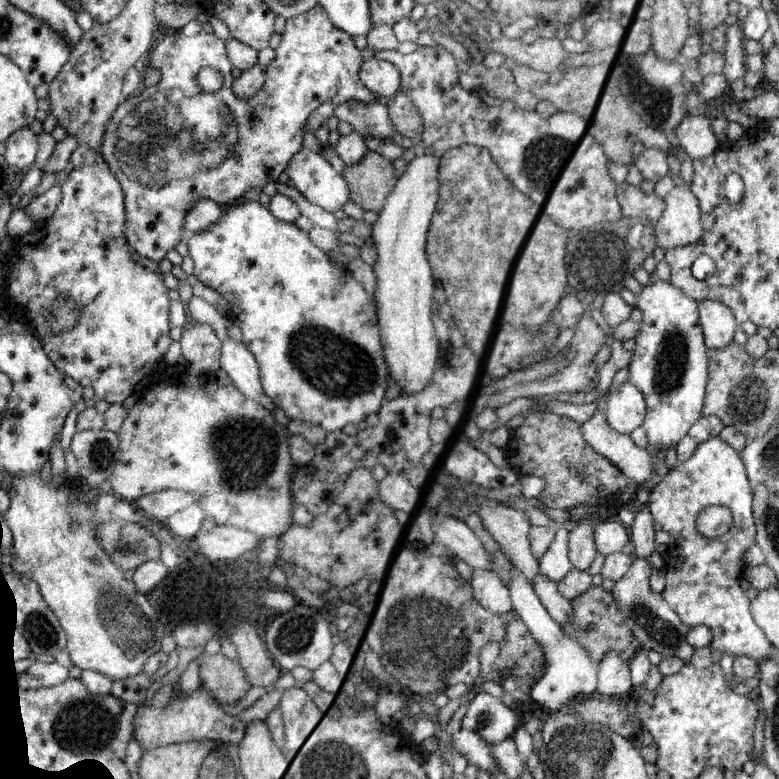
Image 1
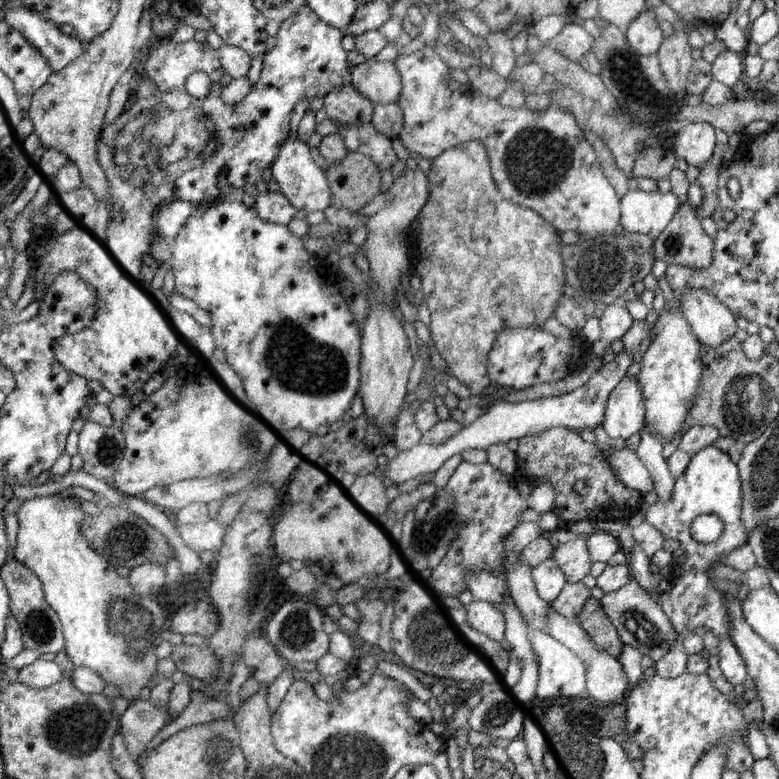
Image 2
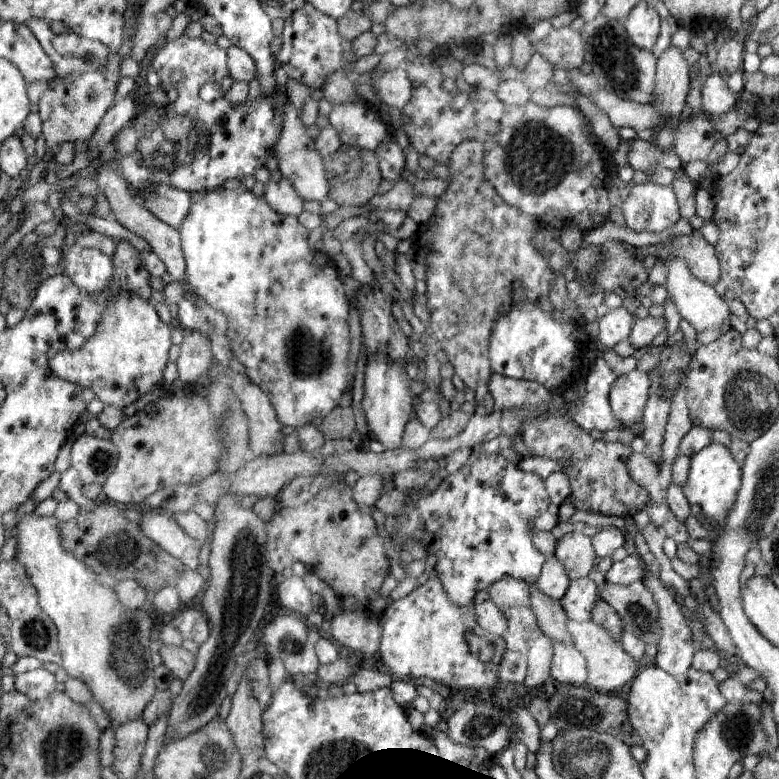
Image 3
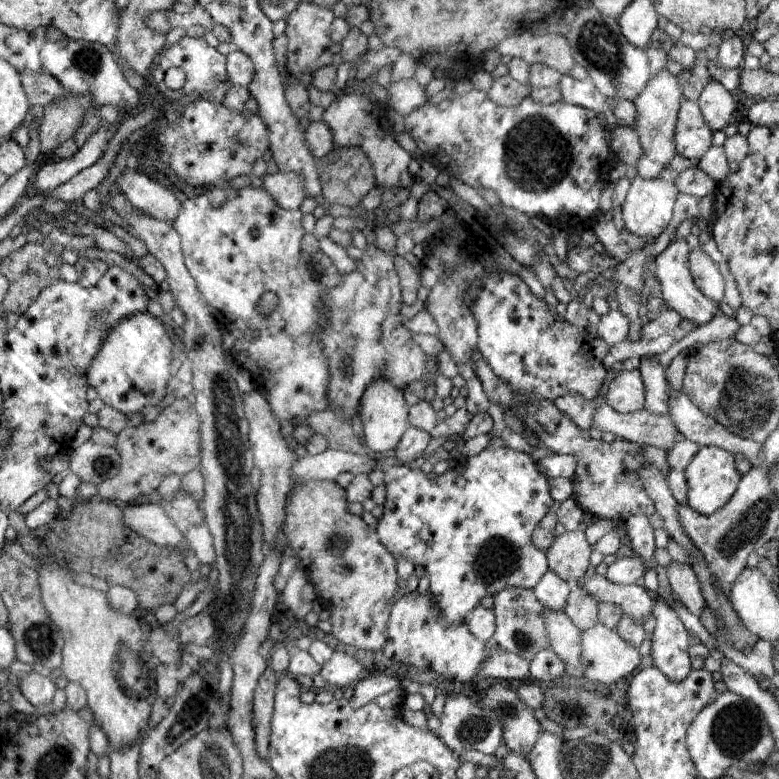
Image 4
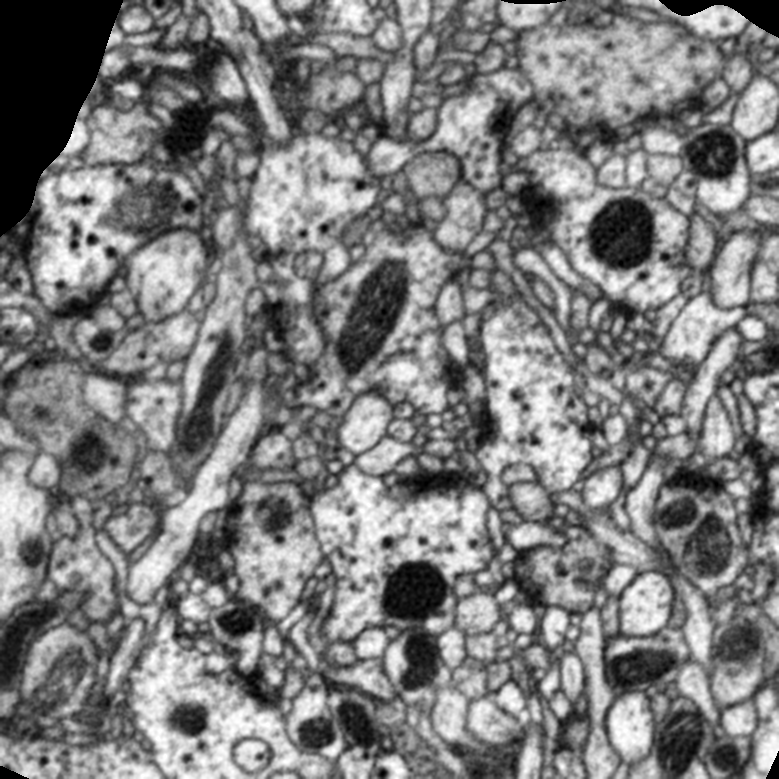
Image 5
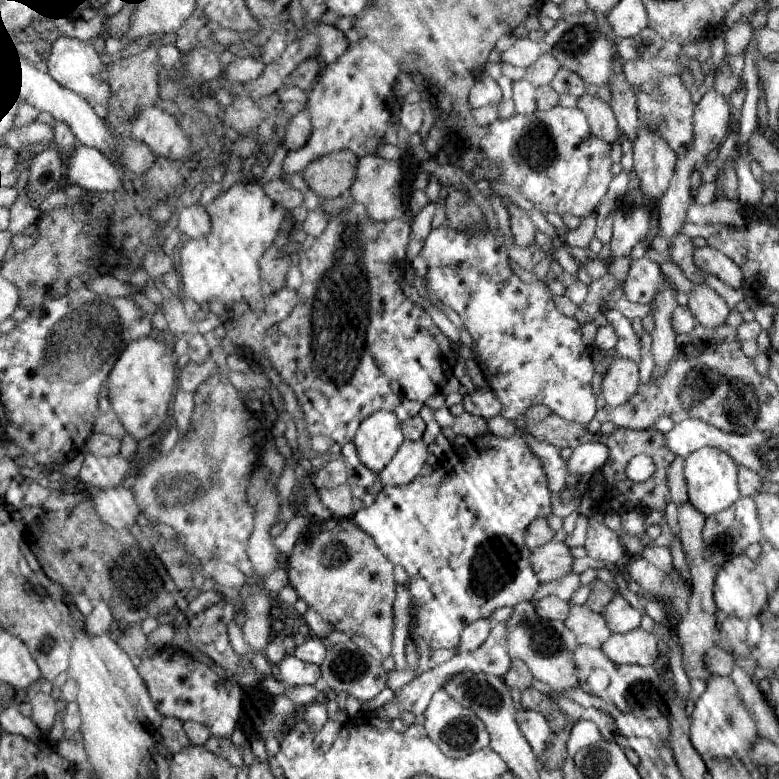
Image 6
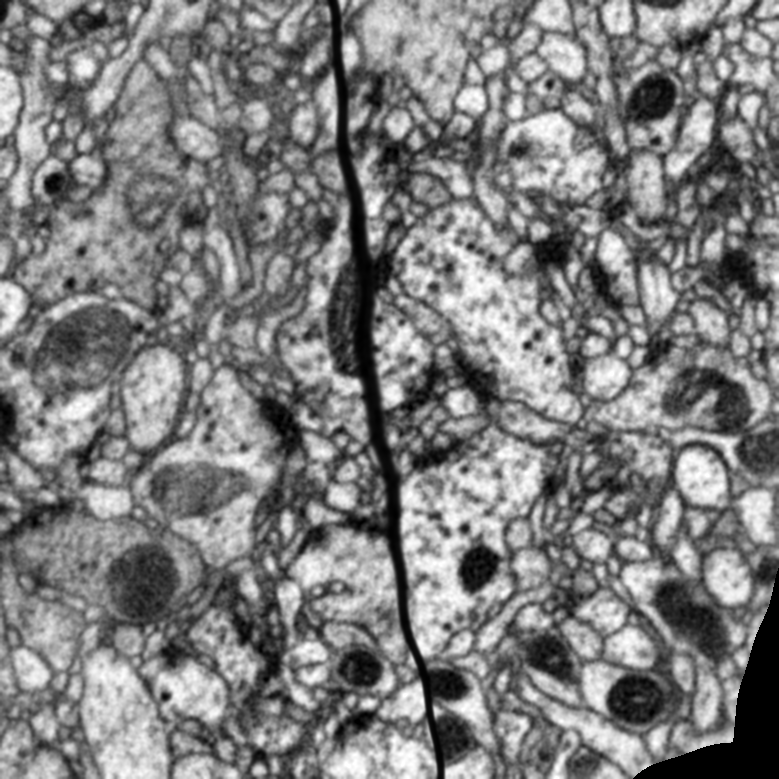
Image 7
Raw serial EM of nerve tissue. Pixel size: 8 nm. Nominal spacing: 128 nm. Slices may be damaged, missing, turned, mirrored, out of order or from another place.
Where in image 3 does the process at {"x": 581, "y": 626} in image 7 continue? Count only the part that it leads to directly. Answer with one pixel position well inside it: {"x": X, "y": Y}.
{"x": 582, "y": 596}

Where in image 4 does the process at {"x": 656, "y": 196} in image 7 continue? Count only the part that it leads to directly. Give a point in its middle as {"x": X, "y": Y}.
{"x": 658, "y": 105}

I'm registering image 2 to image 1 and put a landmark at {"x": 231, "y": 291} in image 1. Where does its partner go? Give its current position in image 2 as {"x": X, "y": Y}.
{"x": 214, "y": 299}

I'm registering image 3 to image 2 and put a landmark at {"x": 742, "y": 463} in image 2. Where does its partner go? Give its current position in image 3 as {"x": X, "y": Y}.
{"x": 747, "y": 459}

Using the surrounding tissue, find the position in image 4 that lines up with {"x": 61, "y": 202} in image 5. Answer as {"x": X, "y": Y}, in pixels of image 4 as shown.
{"x": 13, "y": 356}

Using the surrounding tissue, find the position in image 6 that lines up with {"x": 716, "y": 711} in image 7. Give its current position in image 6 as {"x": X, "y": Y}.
{"x": 724, "y": 710}

